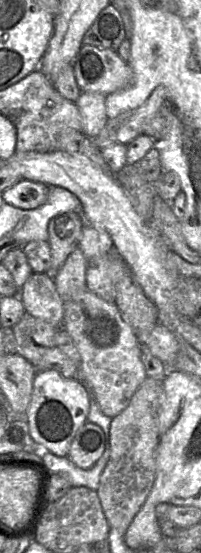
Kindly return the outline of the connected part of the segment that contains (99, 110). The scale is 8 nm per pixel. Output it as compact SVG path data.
M83 92L75 102L82 120L82 133L89 139L94 139L105 127L106 96L97 92Z

